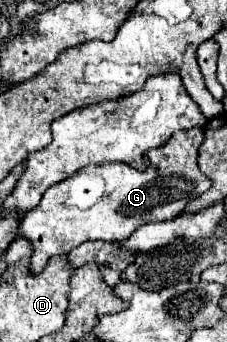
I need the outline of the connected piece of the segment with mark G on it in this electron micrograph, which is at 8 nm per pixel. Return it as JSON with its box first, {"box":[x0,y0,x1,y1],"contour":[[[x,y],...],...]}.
{"box":[19,128,211,274],"contour":[[[199,128],[179,130],[185,134],[171,136],[171,140],[177,142],[169,142],[169,150],[177,152],[163,156],[163,166],[167,164],[167,176],[163,166],[149,164],[147,170],[139,172],[127,164],[101,164],[101,174],[99,166],[85,166],[71,178],[51,186],[43,194],[41,204],[25,212],[23,220],[19,222],[19,236],[33,246],[29,264],[31,274],[39,274],[51,256],[69,254],[83,242],[123,242],[143,224],[179,216],[193,198],[201,196],[211,186],[211,180],[205,178],[197,166],[197,150],[203,142],[203,130],[193,134],[195,130]]]}

